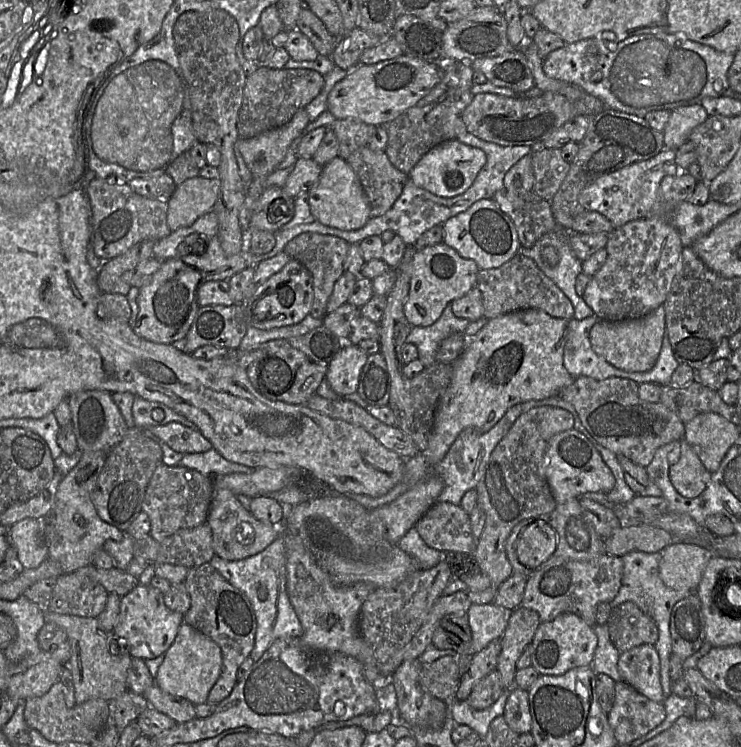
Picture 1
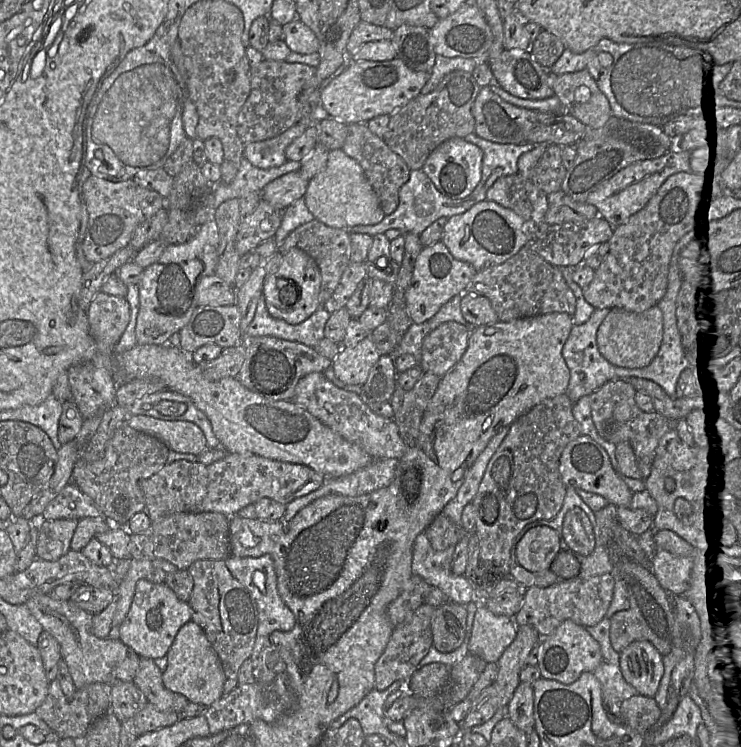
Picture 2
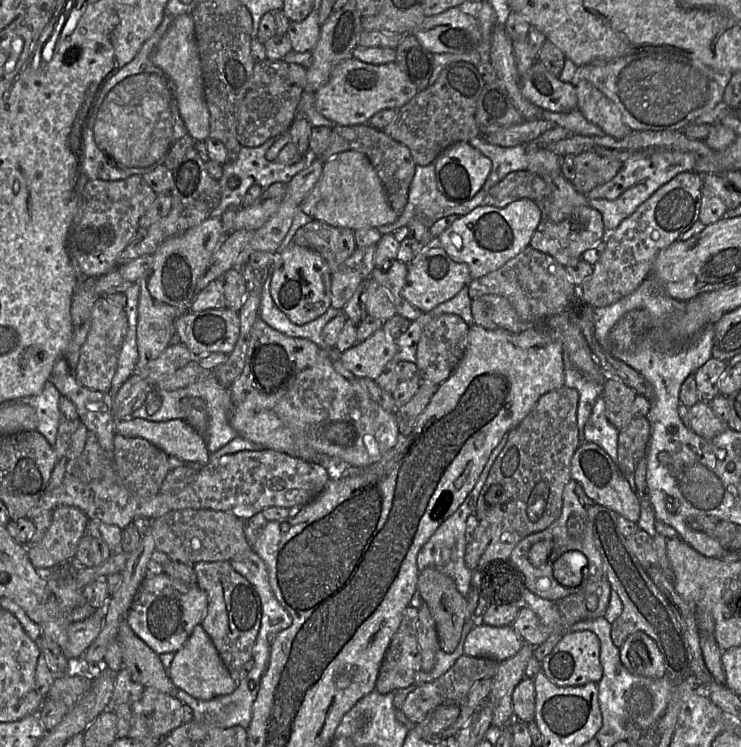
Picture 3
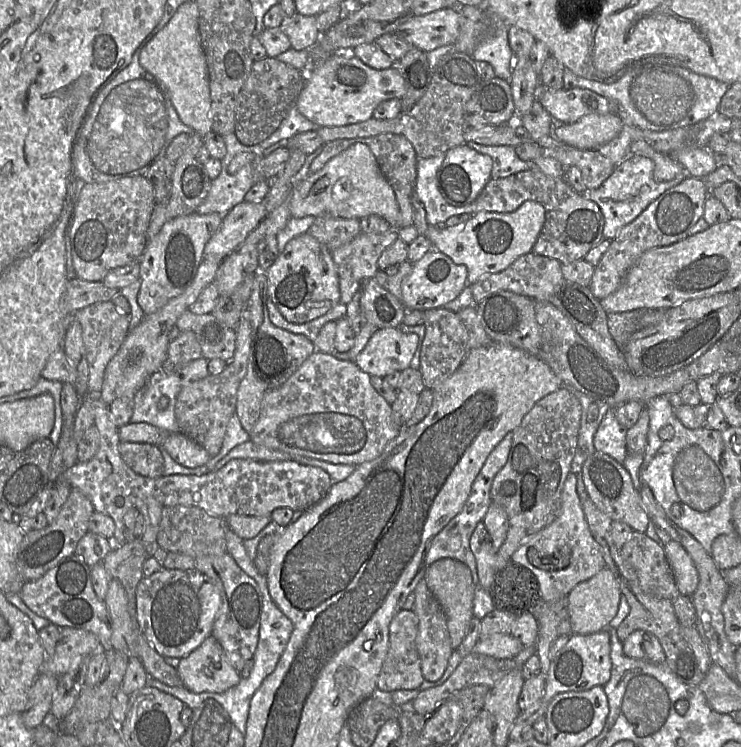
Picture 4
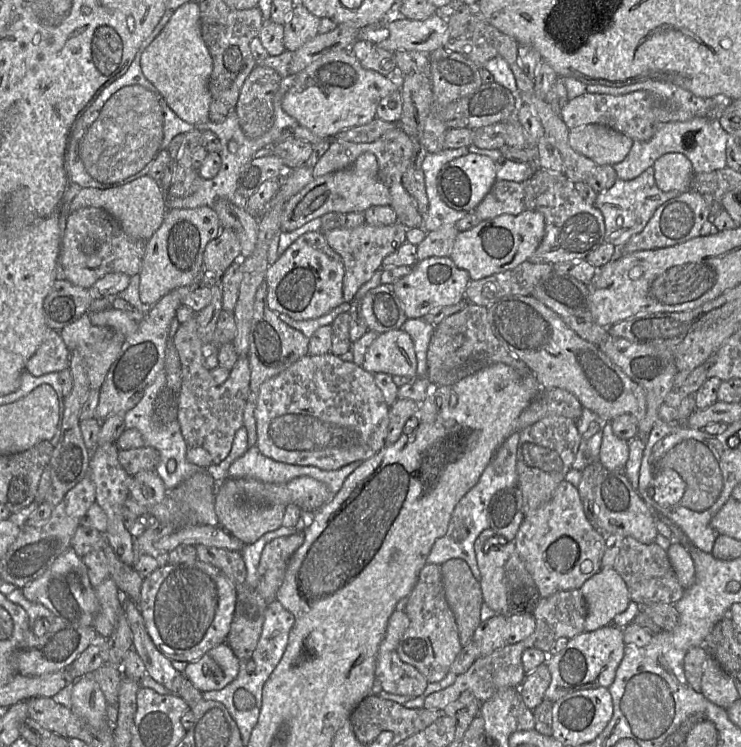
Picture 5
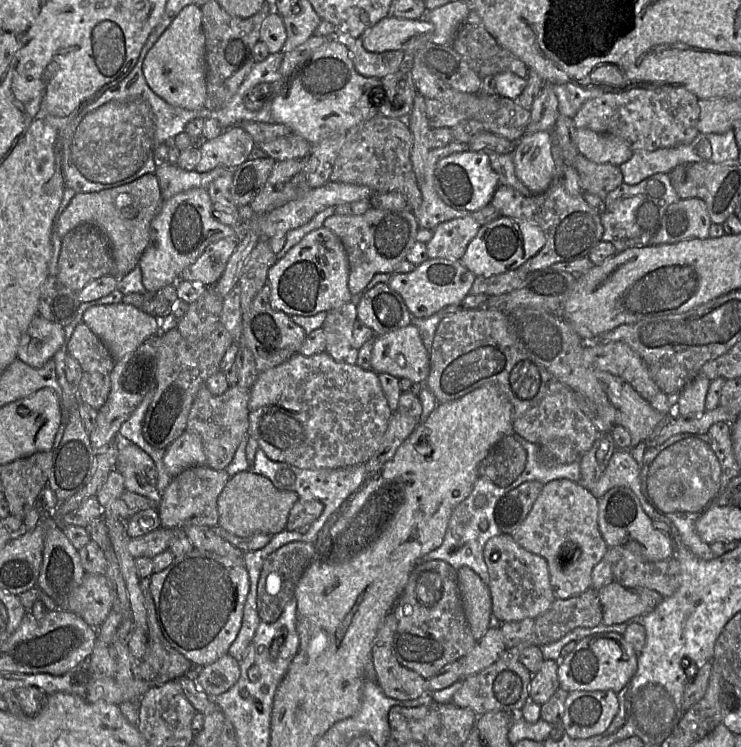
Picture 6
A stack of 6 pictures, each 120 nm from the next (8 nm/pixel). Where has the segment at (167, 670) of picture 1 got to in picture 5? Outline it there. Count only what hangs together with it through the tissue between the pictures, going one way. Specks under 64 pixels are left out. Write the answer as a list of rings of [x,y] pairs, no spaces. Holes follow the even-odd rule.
[[[223,642],[199,660],[189,662],[183,674],[201,692],[221,690],[237,677],[239,662],[231,647]]]

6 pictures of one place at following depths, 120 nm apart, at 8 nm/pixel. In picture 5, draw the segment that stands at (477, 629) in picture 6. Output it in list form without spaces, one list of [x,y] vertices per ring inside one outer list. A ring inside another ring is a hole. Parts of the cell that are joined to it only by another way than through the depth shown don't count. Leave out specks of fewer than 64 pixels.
[[[453,558],[440,565],[447,602],[454,614],[461,645],[473,641],[476,628],[481,623],[480,612],[484,603],[480,582],[475,579],[469,565],[463,559]]]

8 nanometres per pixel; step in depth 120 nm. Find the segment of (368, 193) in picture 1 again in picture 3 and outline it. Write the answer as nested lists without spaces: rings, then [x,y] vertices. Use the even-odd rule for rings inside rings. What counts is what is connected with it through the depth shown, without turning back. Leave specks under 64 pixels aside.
[[[366,124],[360,125],[334,125],[331,142],[324,153],[319,157],[323,163],[340,152],[355,150],[365,154],[386,191],[387,199],[397,216],[400,216],[407,204],[411,182],[415,175],[416,163],[407,146],[387,136],[382,130]]]

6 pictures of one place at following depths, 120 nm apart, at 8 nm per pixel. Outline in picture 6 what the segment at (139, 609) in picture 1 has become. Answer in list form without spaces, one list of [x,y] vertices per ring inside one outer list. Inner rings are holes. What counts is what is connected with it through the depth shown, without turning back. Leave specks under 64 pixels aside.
[[[195,548],[185,555],[175,557],[170,566],[150,576],[150,592],[161,633],[170,646],[183,654],[195,667],[211,664],[228,653],[241,628],[249,589],[249,574],[243,557],[230,558]]]

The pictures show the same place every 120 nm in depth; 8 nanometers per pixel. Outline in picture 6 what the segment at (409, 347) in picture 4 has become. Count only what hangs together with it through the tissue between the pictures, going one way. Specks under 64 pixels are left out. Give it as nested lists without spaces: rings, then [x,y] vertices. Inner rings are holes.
[[[409,324],[375,335],[371,369],[377,374],[387,373],[398,379],[425,384],[429,374],[429,352],[423,345],[419,329]]]

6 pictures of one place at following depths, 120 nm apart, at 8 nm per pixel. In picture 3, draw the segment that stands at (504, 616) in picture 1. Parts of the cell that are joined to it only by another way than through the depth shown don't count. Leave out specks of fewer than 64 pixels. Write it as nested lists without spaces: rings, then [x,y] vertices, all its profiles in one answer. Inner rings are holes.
[[[475,623],[464,642],[464,655],[502,662],[514,656],[523,644],[512,626],[493,627]]]

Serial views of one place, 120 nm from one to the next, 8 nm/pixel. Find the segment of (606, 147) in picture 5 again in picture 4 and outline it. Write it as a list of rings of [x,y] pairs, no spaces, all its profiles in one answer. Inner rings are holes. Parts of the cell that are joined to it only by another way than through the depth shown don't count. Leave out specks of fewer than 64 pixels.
[[[591,113],[574,123],[556,127],[552,135],[562,143],[580,150],[598,150],[616,138],[623,125],[623,120],[617,113]]]

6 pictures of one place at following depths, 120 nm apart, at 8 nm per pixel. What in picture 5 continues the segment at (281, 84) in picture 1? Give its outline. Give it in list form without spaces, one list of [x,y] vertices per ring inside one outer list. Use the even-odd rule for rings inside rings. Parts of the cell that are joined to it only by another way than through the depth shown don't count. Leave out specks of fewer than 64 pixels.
[[[257,64],[244,82],[235,112],[246,137],[259,138],[272,127],[273,99],[281,81],[274,69]]]

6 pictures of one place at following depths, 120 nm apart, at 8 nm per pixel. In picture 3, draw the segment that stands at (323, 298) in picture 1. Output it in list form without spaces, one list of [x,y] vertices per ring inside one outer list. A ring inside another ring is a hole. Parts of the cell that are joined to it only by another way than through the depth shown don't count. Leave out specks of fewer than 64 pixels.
[[[315,219],[296,231],[292,243],[320,254],[331,275],[357,248],[354,230],[334,227]]]

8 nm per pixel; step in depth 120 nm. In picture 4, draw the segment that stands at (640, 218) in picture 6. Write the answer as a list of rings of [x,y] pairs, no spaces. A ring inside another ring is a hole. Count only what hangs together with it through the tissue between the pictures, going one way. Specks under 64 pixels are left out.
[[[632,155],[616,165],[613,173],[594,190],[588,190],[587,197],[596,203],[604,217],[603,236],[612,240],[627,224],[637,218],[656,198],[679,184],[688,174],[681,173],[675,179],[658,182],[653,177],[654,162],[642,155]]]

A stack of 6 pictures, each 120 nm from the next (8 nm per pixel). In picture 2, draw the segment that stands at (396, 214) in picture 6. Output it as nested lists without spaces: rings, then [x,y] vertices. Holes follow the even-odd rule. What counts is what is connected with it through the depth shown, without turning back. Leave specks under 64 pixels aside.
[[[367,262],[350,263],[342,274],[339,284],[324,304],[330,314],[345,307],[359,283],[367,277]]]

